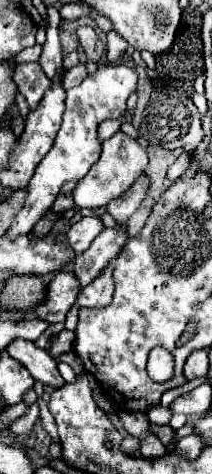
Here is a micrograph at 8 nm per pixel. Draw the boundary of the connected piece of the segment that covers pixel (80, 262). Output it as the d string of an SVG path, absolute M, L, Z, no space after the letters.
M117 224L115 228L105 228L89 246L87 252L79 254L73 262L73 272L79 278L81 286L85 288L89 282L93 282L103 268L113 262L127 242L127 230L123 224Z

